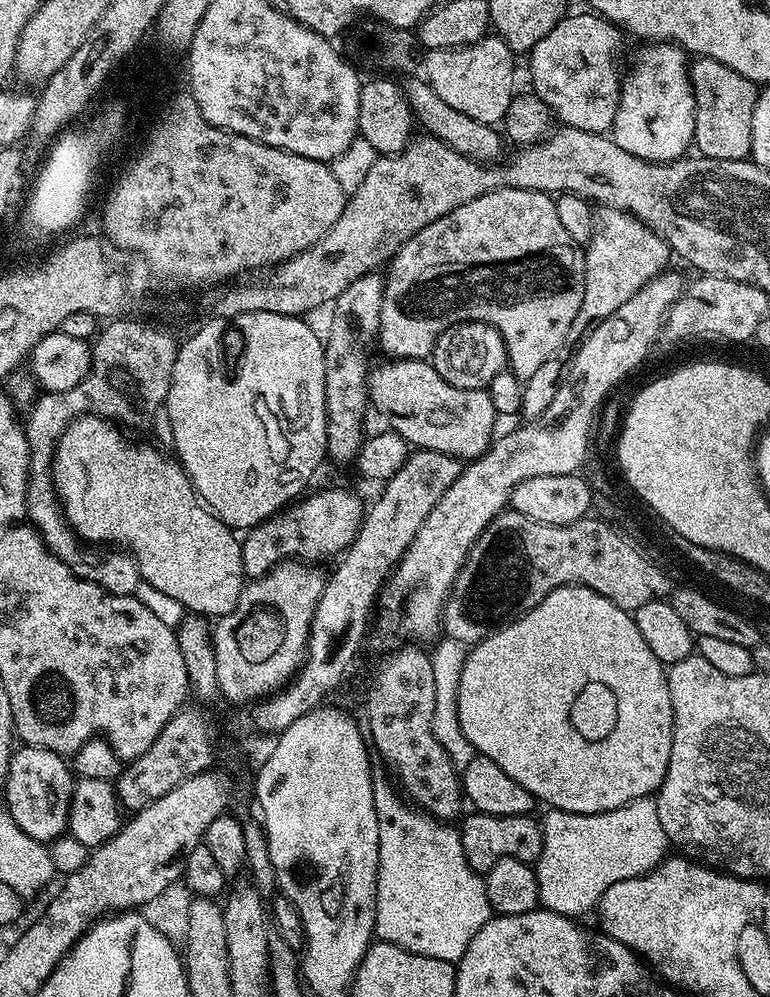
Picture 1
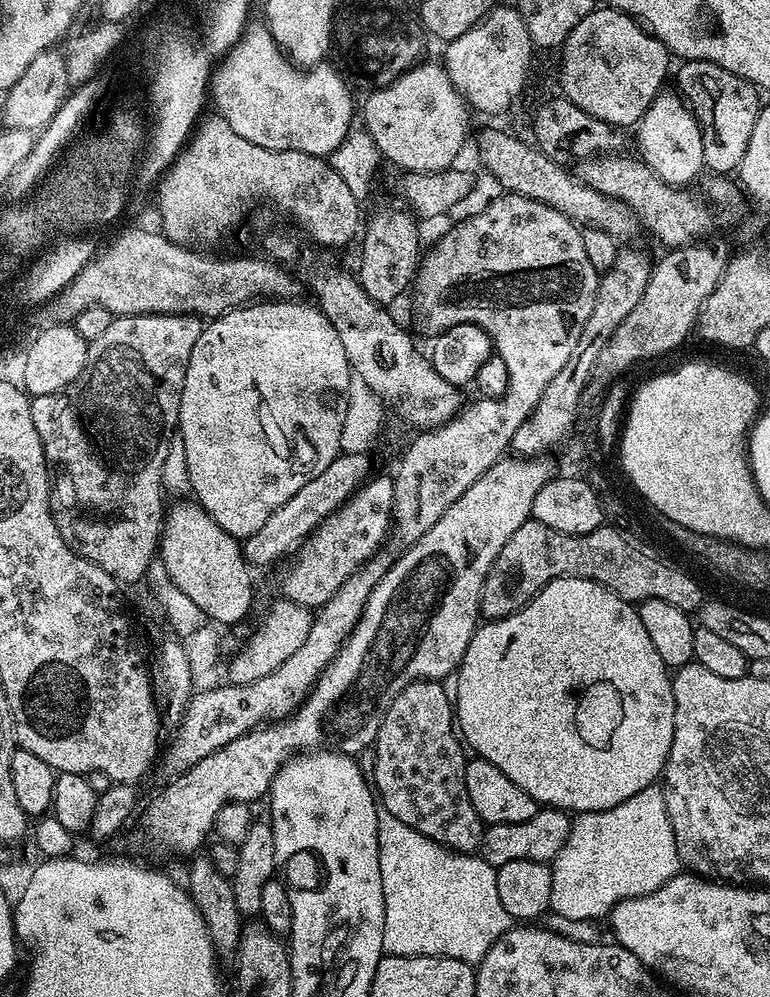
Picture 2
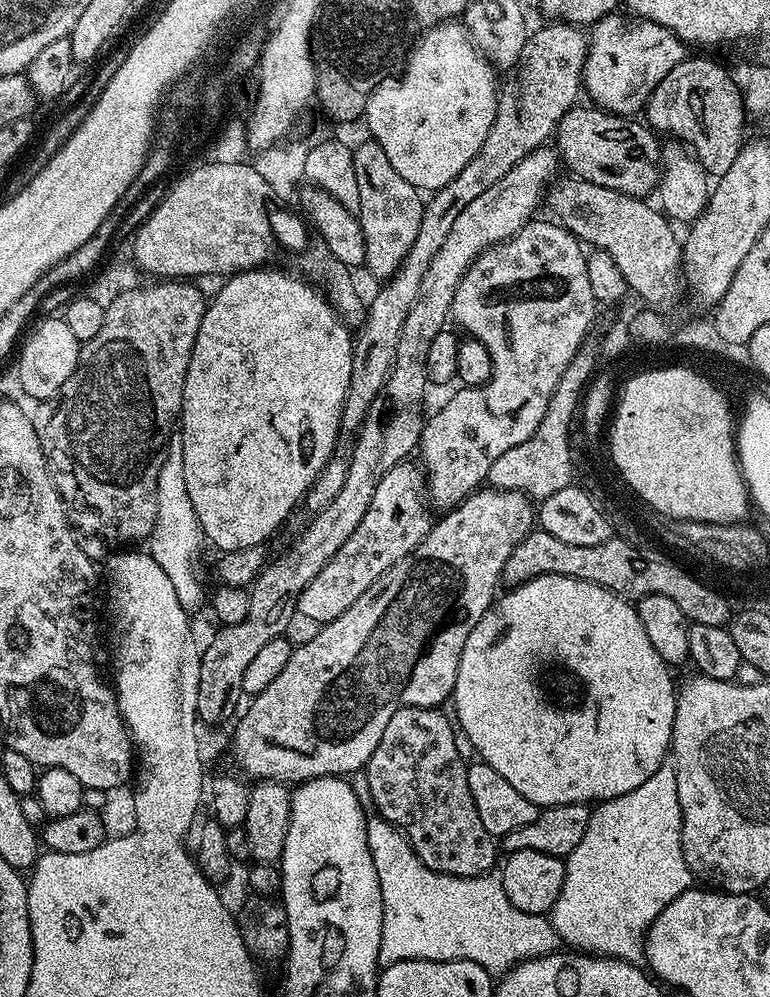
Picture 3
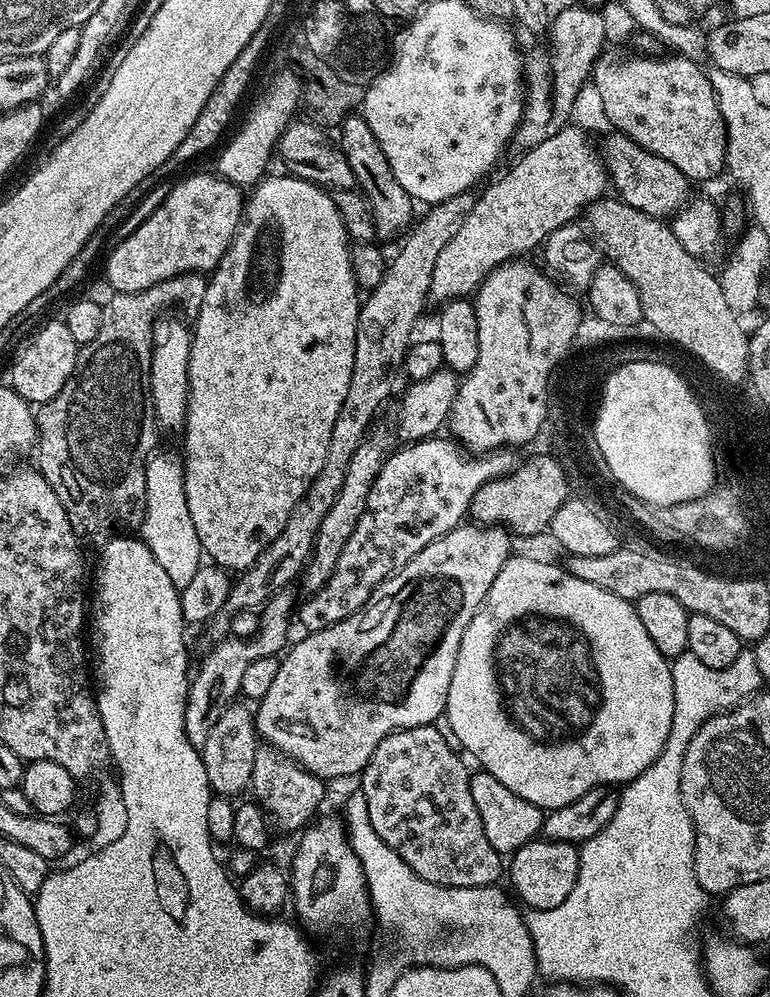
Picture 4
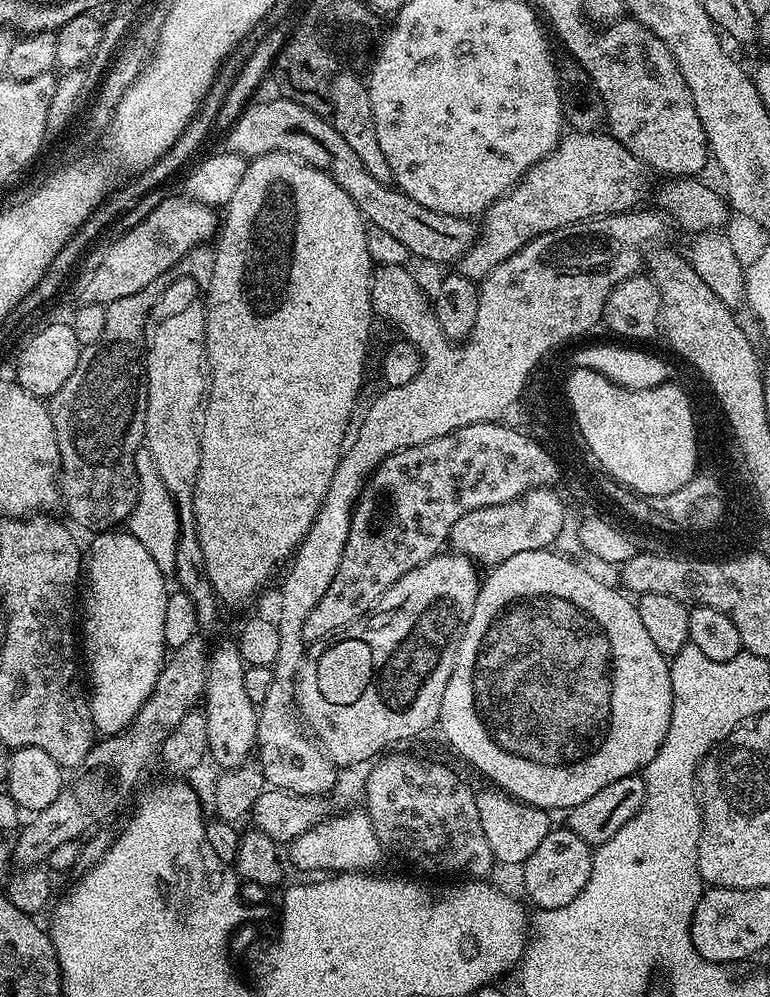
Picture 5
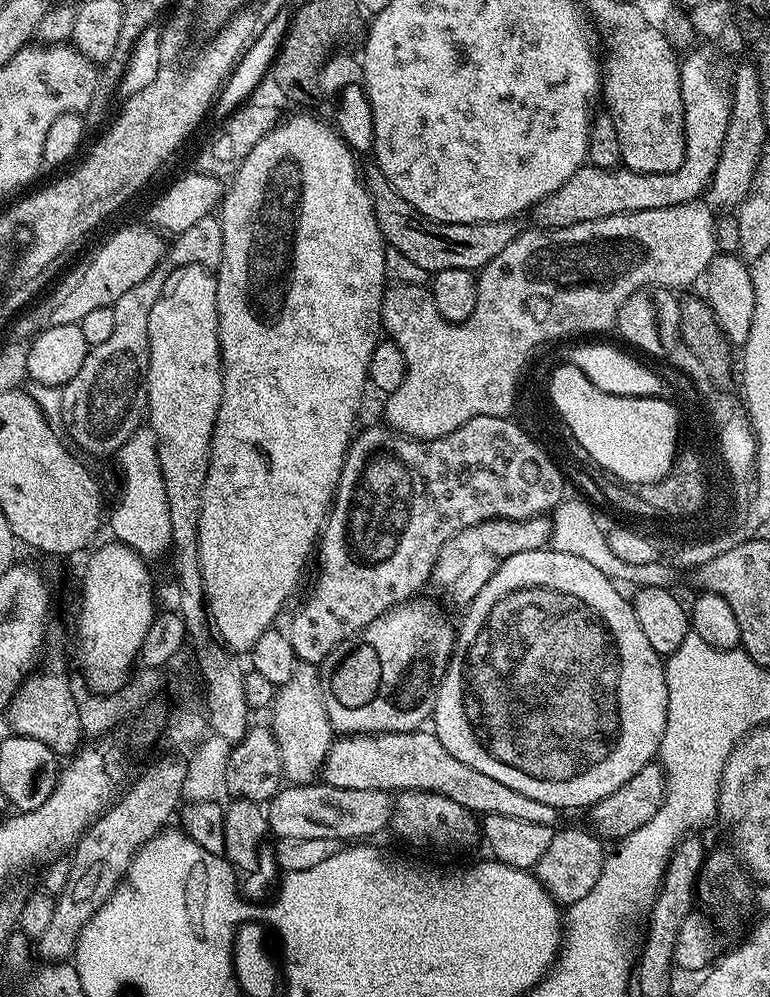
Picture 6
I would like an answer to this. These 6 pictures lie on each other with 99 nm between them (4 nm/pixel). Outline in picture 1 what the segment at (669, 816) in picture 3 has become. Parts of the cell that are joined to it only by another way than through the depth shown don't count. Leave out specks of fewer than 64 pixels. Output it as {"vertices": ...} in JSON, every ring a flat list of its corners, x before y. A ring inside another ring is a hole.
{"vertices":[[652,798,598,814,549,813,542,820,542,854,534,867,541,905,563,916,580,918,583,912,593,911,614,882,646,875,665,859,670,848]]}

